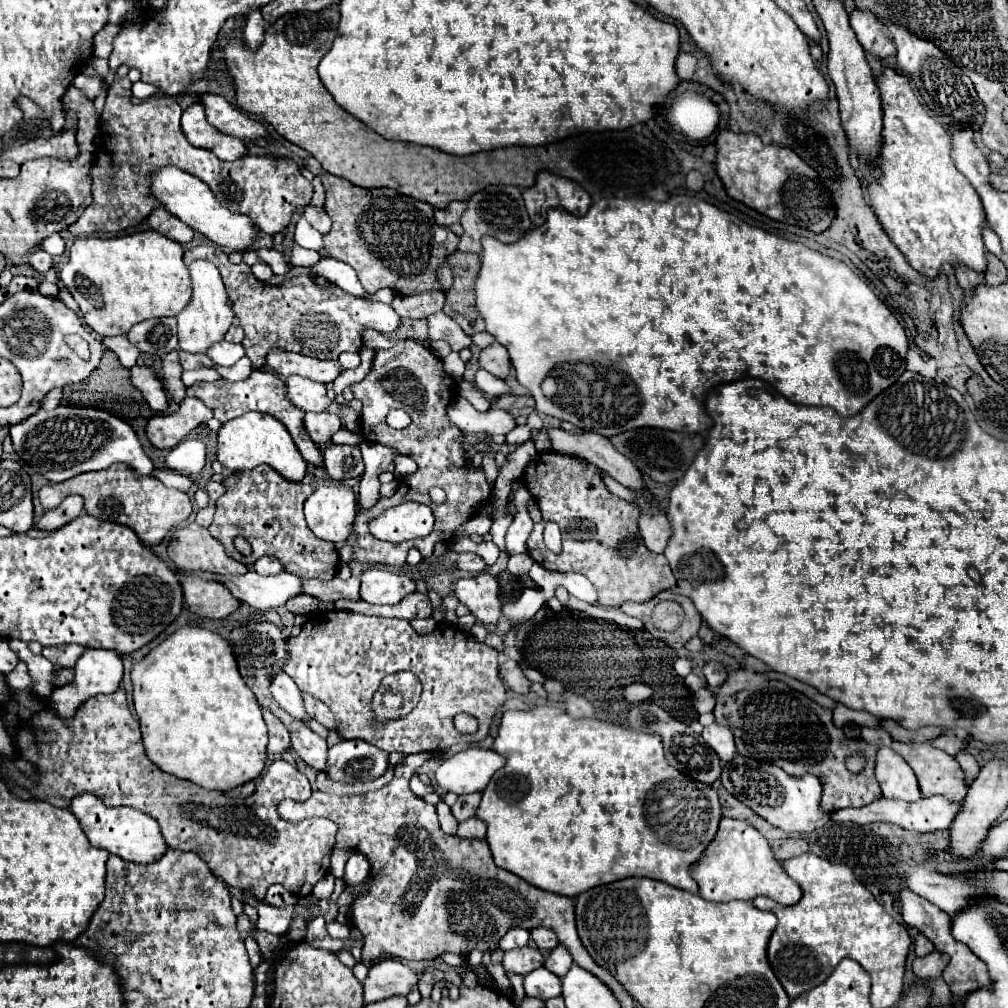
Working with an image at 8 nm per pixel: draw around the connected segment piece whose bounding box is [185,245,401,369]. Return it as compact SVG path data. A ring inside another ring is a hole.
M209 245L187 249L185 263L189 265L193 259L209 259L219 269L227 295L233 301L233 313L245 331L241 345L245 347L245 355L251 359L253 369L265 365L265 355L273 347L297 351L317 359L337 359L343 351L361 349L363 327L375 327L383 335L401 327L401 317L393 311L391 305L353 297L329 281L317 281L323 277L297 275L277 285L265 285L253 277L249 265L233 265L227 259L227 253Z

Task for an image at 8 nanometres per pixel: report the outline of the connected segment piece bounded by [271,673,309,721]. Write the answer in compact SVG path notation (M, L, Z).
M279 673L273 683L271 683L271 693L275 697L275 701L295 719L301 719L301 721L307 721L309 715L305 713L305 707L303 707L303 701L301 701L301 691L299 687L295 685L293 679L289 679L285 673Z

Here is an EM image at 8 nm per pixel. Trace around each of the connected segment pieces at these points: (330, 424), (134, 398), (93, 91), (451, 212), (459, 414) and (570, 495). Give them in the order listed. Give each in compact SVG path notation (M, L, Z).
M329 411L321 413L305 413L305 431L313 439L317 447L323 447L331 441L331 437L341 429L339 415L333 415Z
M105 351L105 353L107 353L107 355L103 357L101 365L99 365L85 381L81 381L81 383L77 385L77 389L75 389L75 387L65 387L65 389L63 389L63 399L61 399L61 403L63 403L63 405L77 405L77 407L105 409L105 411L109 411L109 413L125 419L125 421L135 429L135 433L137 433L137 437L139 437L145 453L147 453L147 455L151 457L151 461L155 463L155 471L161 471L161 469L165 469L165 449L155 449L155 447L149 443L147 435L145 435L145 425L141 425L141 391L131 385L131 373L129 373L129 369L125 369L125 367L117 361L115 353L113 353L113 351Z
M81 73L77 79L73 79L73 87L81 89L89 101L93 101L99 93L101 93L101 87L103 87L103 79L99 75L95 77L89 77L85 73Z
M451 201L445 209L435 209L435 221L437 225L447 225L455 231L459 231L457 235L461 235L461 227L459 225L459 217L465 211L465 203L463 201Z
M457 397L447 407L447 421L457 425L463 433L487 433L487 435L507 435L515 427L515 419L501 409L489 409L479 413L469 401Z
M541 451L525 469L525 487L543 513L543 521L555 521L561 527L563 551L551 553L543 543L543 525L535 525L527 551L539 565L551 571L577 571L597 589L597 603L603 607L621 607L625 601L649 601L663 589L675 589L677 581L665 555L645 547L639 535L639 507L607 491L597 467L581 457L569 457L557 451Z

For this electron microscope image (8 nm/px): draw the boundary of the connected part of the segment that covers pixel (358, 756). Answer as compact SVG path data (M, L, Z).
M361 739L341 741L329 747L325 775L333 781L355 783L381 777L389 767L389 755Z

